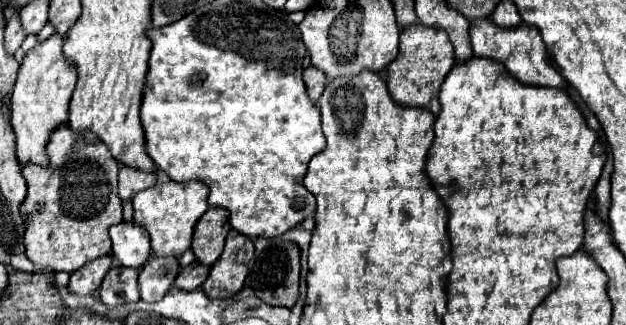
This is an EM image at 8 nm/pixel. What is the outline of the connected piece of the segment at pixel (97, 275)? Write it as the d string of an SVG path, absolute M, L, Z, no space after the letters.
M100 257L96 261L90 261L82 269L78 269L76 273L72 273L70 283L68 283L70 293L74 293L74 295L92 295L92 293L96 293L104 275L110 269L110 261L112 261L112 257Z

